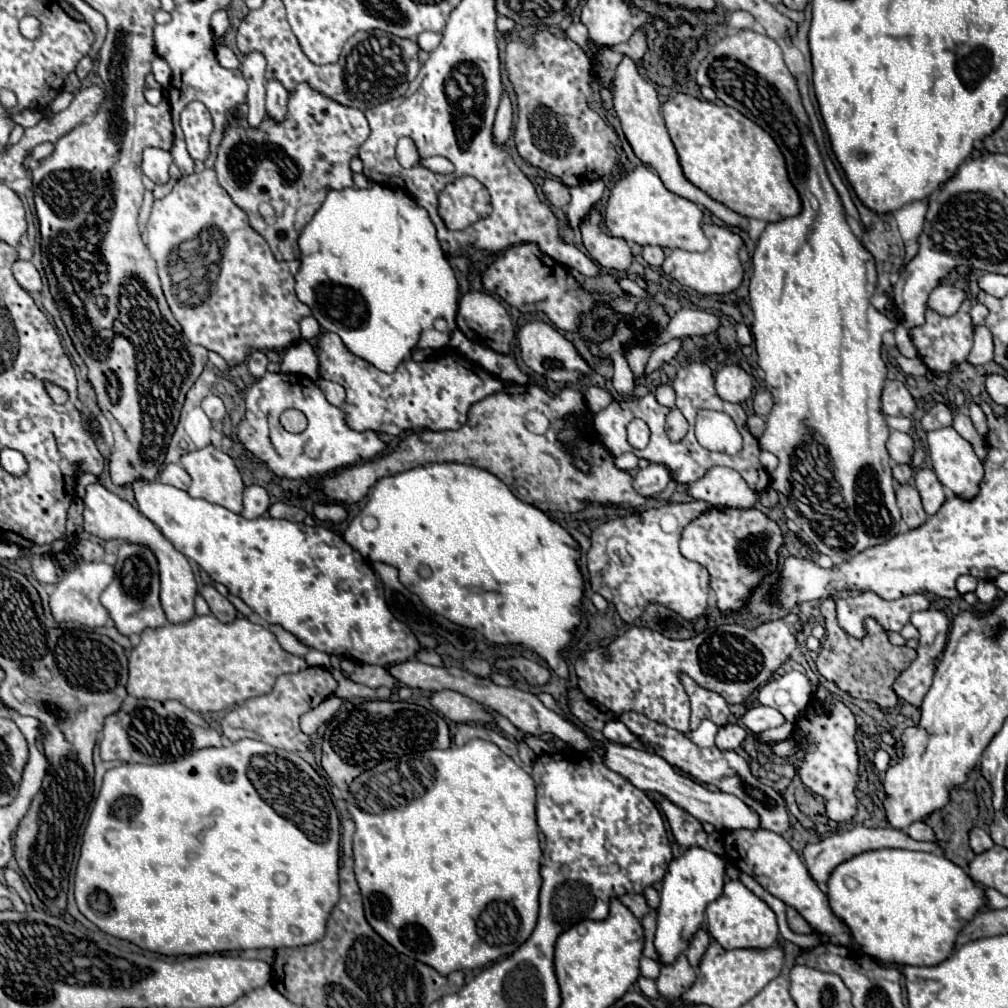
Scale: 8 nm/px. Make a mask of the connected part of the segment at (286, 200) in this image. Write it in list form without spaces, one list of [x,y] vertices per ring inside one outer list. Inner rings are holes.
[[[298,83],[296,89],[290,91],[288,115],[282,121],[276,121],[270,115],[266,115],[258,127],[250,127],[246,123],[240,123],[238,111],[232,111],[232,115],[228,115],[224,137],[218,145],[214,171],[218,175],[218,183],[230,195],[230,199],[240,209],[246,211],[252,229],[266,239],[274,257],[278,261],[300,259],[300,249],[298,249],[300,231],[304,231],[304,227],[312,221],[312,215],[316,215],[316,211],[324,203],[326,193],[330,189],[342,191],[344,187],[354,187],[350,161],[358,155],[360,143],[364,143],[368,135],[370,135],[370,127],[368,127],[368,119],[364,111],[356,107],[344,107],[342,103],[336,103],[334,99],[320,95],[320,91],[312,91],[308,83]],[[262,201],[268,201],[274,207],[276,211],[274,225],[268,225],[258,213],[258,205]]]

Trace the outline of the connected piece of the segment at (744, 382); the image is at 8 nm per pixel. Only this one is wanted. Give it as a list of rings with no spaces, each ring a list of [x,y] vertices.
[[[724,365],[716,373],[716,391],[724,401],[744,403],[752,395],[752,377],[738,365]]]

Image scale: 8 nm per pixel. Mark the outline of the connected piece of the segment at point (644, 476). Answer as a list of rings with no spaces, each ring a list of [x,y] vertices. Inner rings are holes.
[[[652,463],[646,469],[638,469],[638,475],[634,479],[634,489],[640,495],[644,495],[646,499],[654,499],[654,497],[658,497],[666,489],[670,479],[672,477],[670,477],[668,467]]]

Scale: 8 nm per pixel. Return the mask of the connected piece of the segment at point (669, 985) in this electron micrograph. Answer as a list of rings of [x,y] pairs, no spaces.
[[[678,955],[678,959],[670,965],[660,961],[660,977],[656,981],[658,991],[668,999],[668,1001],[678,1001],[678,997],[694,983],[696,971],[688,963],[686,955]]]

